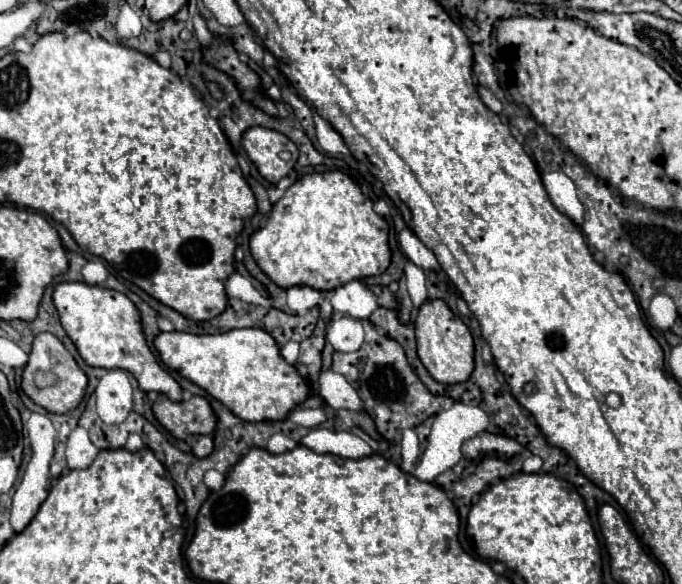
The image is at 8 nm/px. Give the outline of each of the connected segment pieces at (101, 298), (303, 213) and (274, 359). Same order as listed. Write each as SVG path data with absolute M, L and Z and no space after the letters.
M60 282L54 286L52 300L62 328L88 366L128 370L138 380L140 390L162 392L174 402L182 400L182 388L158 364L140 330L140 314L136 314L136 306L122 292L104 286L88 286L86 282Z
M340 170L298 178L272 206L268 222L250 236L250 252L260 270L280 288L310 286L334 290L350 280L382 274L390 266L388 224L372 210L372 200Z
M240 328L206 336L176 330L160 332L154 338L154 346L160 360L170 370L180 372L186 380L204 388L246 422L284 420L288 412L308 396L308 382L300 376L296 366L280 356L276 340L260 328Z

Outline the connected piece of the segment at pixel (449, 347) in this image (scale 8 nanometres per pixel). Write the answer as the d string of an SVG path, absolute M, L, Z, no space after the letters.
M428 300L414 322L418 356L430 376L440 384L458 384L466 382L474 370L474 340L466 324L452 314L444 300Z

